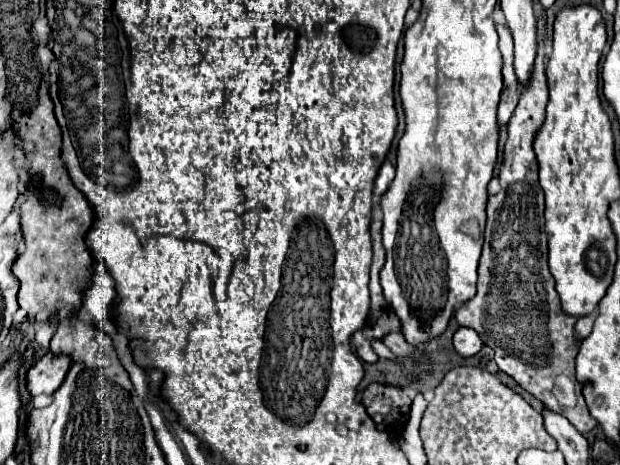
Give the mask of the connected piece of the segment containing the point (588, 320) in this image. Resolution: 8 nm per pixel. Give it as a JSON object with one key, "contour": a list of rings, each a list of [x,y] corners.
{"contour":[[[586,315],[586,317],[580,317],[578,323],[576,323],[576,335],[580,339],[588,337],[590,331],[592,331],[592,325],[594,325],[594,315]]]}

